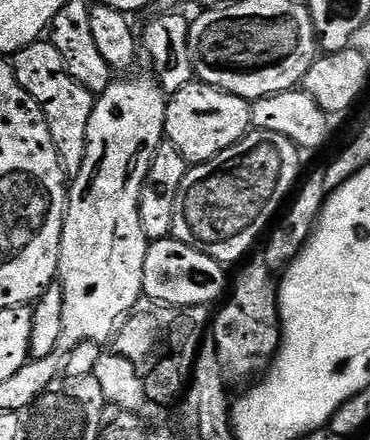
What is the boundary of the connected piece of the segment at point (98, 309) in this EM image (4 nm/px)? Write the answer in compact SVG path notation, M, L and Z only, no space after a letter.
M125 76L122 80L115 80L110 84L110 86L104 90L102 94L94 101L93 111L91 112L91 124L87 124L87 148L85 149L85 155L83 156L83 168L79 168L79 172L72 179L71 185L67 190L67 205L65 207L65 223L63 224L63 236L61 237L61 259L59 260L59 281L61 283L61 287L63 288L63 336L59 336L59 344L57 345L57 350L61 352L68 352L70 350L74 350L76 346L79 344L83 344L84 342L95 342L98 344L108 343L109 339L113 337L114 334L117 333L119 327L124 323L125 319L130 317L134 313L135 307L133 305L136 304L137 301L142 301L143 298L143 260L147 260L147 248L150 244L150 239L145 237L145 233L143 232L143 224L139 220L139 196L143 192L143 180L147 180L147 172L151 168L151 164L153 163L153 157L156 156L157 150L161 147L161 143L165 138L165 104L167 101L166 95L163 93L160 86L157 85L156 81L152 77L146 76L146 78L129 78L133 76Z

